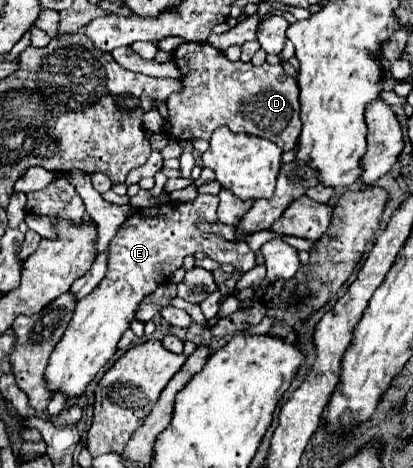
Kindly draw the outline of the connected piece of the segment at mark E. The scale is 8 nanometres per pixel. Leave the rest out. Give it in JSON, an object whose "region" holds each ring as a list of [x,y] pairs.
{"region":[[[199,195],[187,203],[169,201],[159,207],[137,209],[131,217],[127,217],[109,243],[107,275],[87,297],[79,299],[71,323],[49,359],[45,377],[49,379],[51,391],[61,389],[67,397],[81,395],[115,355],[121,335],[131,329],[131,321],[135,319],[139,303],[159,285],[167,283],[183,265],[187,255],[203,251],[209,259],[231,265],[239,273],[247,273],[255,267],[255,253],[245,241],[227,241],[221,235],[201,231],[199,223],[203,221],[219,223],[217,195]]]}

